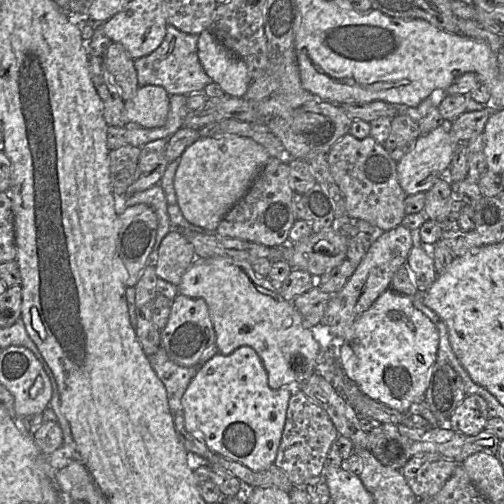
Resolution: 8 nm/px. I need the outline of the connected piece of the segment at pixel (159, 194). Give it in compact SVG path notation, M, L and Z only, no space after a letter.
M155 185L147 190L137 192L131 196L126 196L126 207L131 207L137 204L146 204L150 206L157 215L158 227L156 242L148 256L147 263L147 265L151 265L156 268L160 245L165 236L172 229L165 192L160 185Z

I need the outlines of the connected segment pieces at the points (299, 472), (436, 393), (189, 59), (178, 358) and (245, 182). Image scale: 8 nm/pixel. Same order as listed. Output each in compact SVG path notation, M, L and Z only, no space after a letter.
M293 391L274 464L287 475L295 486L304 487L321 474L325 476L329 449L339 435L324 409L312 402L302 391Z
M435 362L425 401L440 428L451 429L450 416L466 396L463 380L452 366Z
M168 24L161 45L151 54L134 60L139 86L161 86L170 96L203 93L204 88L213 81L199 61L198 37L196 34L187 34Z
M178 294L172 301L167 325L161 330L161 346L169 358L180 366L193 366L213 344L216 344L216 332L206 301L203 298L190 298Z
M223 134L200 137L182 154L174 186L184 217L193 225L214 231L227 212L247 193L270 159L267 150L250 137Z

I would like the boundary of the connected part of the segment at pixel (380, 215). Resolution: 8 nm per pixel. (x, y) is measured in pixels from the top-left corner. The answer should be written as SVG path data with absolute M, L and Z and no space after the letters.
M347 133L327 153L330 172L345 199L350 218L360 219L372 226L389 231L401 225L404 216L405 192L399 185L397 162L373 137L357 139Z

